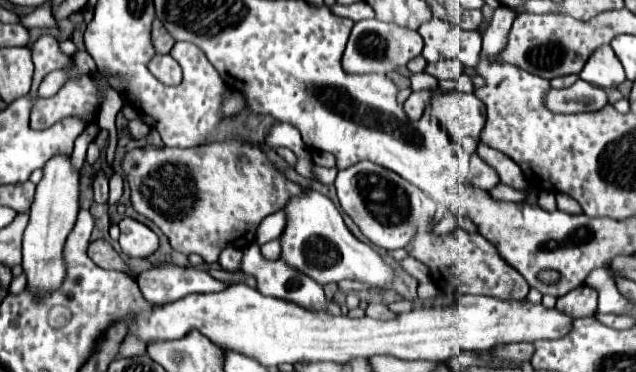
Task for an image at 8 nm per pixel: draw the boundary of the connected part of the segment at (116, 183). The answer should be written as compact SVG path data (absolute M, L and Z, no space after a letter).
M118 174L112 175L109 181L108 205L114 205L119 202L124 187L124 179Z

